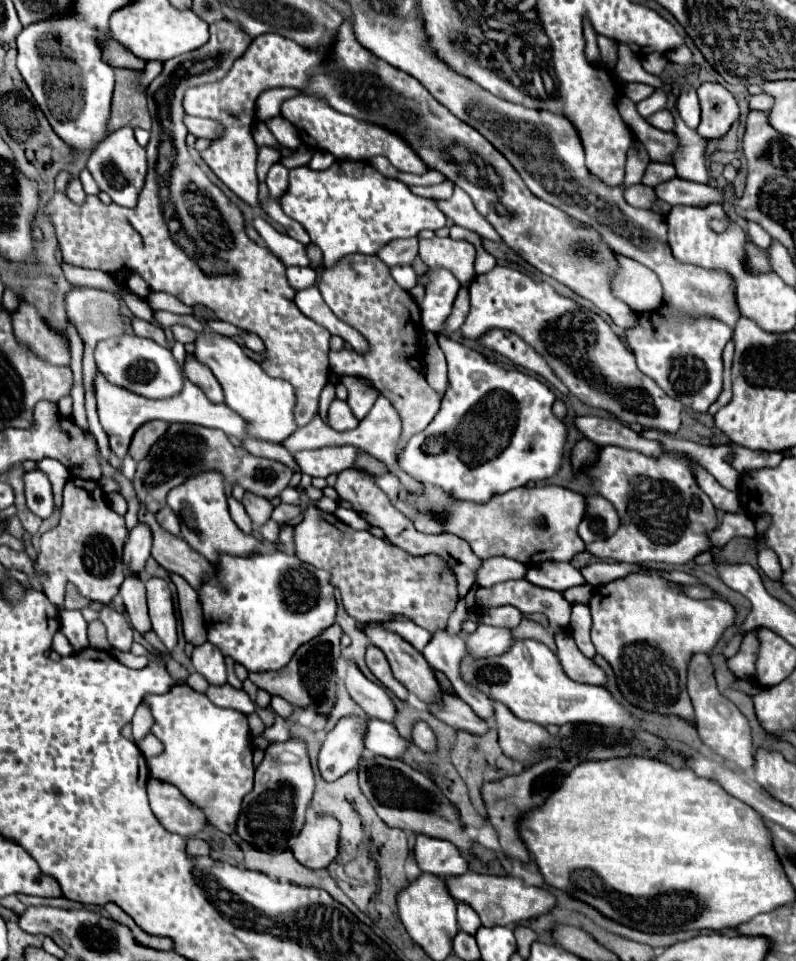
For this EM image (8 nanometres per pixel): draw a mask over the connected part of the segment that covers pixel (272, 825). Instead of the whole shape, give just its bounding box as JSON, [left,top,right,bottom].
[237,736,315,852]

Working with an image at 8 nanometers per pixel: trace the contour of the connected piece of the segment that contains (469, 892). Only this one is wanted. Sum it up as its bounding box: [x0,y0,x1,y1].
[447,872,557,926]

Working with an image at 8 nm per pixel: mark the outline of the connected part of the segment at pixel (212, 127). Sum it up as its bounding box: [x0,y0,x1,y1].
[185,116,223,140]

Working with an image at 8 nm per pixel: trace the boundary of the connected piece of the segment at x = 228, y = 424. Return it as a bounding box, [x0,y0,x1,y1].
[95,370,251,458]

